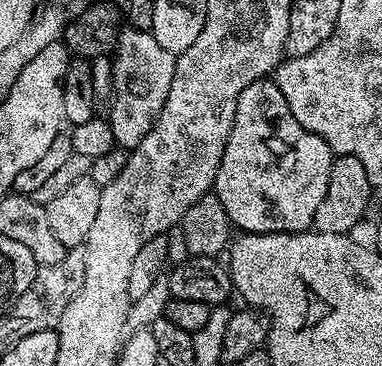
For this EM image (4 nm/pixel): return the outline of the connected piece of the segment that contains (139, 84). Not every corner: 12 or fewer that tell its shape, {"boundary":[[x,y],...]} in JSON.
{"boundary":[[146,29],[113,50],[113,139],[149,135],[173,83],[176,54]]}

